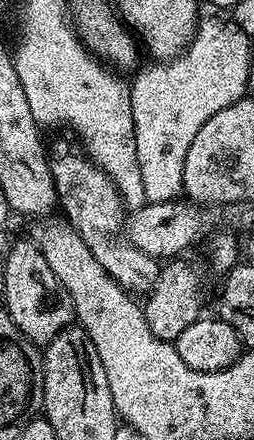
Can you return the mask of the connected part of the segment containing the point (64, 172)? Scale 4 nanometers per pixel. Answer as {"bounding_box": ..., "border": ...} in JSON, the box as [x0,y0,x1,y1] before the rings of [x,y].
{"bounding_box":[50,152,161,292],"border":[[[63,152],[50,163],[58,207],[61,210],[63,207],[62,215],[75,227],[77,234],[81,234],[93,258],[105,266],[105,270],[123,287],[124,292],[150,292],[159,276],[161,264],[154,256],[134,248],[124,237],[125,209],[114,182],[83,154],[78,156],[75,152]]]}

